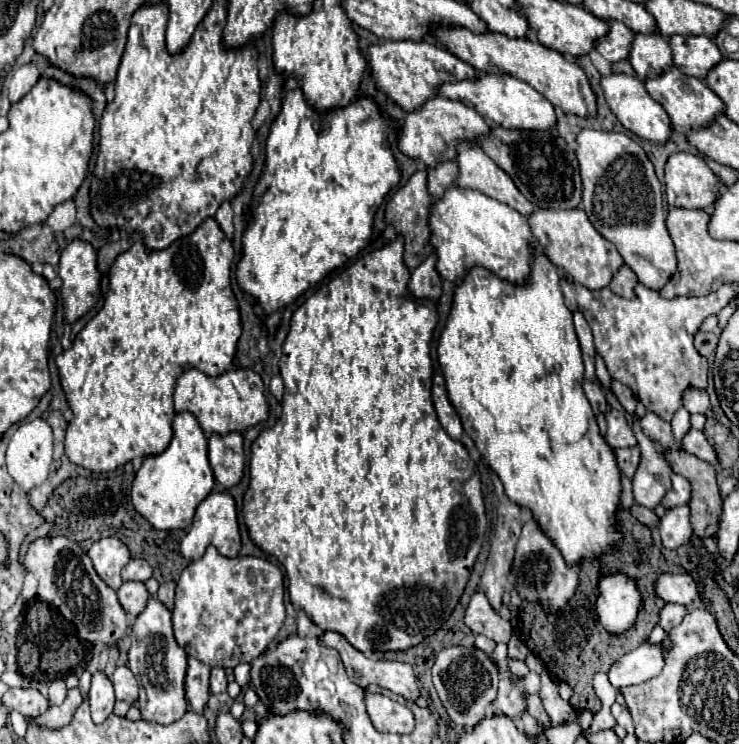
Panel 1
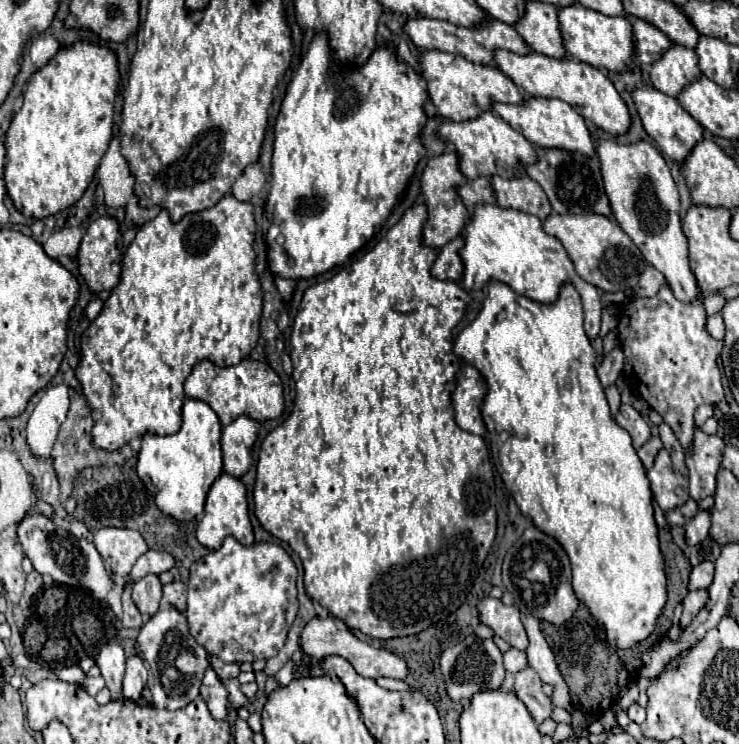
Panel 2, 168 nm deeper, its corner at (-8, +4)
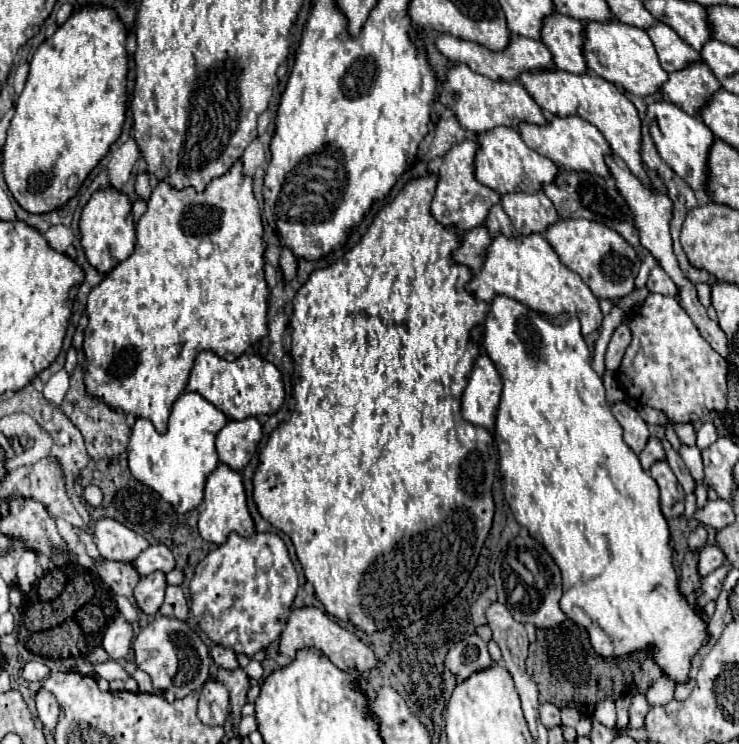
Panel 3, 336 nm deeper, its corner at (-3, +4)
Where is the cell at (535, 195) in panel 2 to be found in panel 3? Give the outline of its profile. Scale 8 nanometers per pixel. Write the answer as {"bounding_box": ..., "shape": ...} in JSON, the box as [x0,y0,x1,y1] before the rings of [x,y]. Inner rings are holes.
{"bounding_box":[502,192,558,234],"shape":[[[512,192],[502,196],[502,208],[518,234],[544,232],[558,220],[552,202],[544,192]]]}

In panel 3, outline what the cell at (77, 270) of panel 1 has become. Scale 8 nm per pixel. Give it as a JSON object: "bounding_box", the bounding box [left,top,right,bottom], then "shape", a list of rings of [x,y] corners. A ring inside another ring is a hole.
{"bounding_box":[80,188,134,274],"shape":[[[106,188],[94,192],[80,216],[80,242],[86,254],[86,260],[102,274],[114,270],[122,260],[126,260],[134,250],[134,222],[132,222],[132,206],[128,198],[114,188]]]}

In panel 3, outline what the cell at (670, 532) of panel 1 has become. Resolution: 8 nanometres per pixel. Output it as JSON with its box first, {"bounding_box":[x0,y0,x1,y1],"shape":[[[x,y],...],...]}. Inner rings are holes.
{"bounding_box":[688,524,706,550],"shape":[[[698,524],[692,532],[690,532],[690,536],[688,536],[688,546],[690,546],[690,550],[700,550],[704,544],[706,544],[706,528],[702,526],[702,524]]]}

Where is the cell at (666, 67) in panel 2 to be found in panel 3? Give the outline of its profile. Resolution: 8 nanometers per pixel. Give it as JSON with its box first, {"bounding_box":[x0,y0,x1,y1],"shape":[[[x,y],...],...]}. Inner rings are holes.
{"bounding_box":[662,62,720,116],"shape":[[[690,62],[686,68],[670,72],[668,80],[662,84],[662,92],[672,104],[684,112],[698,116],[706,100],[720,88],[712,70],[704,62]]]}

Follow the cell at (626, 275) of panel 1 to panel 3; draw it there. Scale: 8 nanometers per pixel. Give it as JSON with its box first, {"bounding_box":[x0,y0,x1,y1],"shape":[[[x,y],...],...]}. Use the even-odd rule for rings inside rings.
{"bounding_box":[646,266,678,296],"shape":[[[660,266],[652,268],[648,282],[646,282],[646,288],[650,292],[658,292],[658,294],[664,294],[664,296],[676,296],[678,294],[676,284],[666,276],[666,272]]]}

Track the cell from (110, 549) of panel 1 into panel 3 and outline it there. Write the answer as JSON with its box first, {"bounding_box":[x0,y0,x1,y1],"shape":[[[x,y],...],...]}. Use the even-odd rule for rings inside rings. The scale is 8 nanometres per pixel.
{"bounding_box":[94,518,148,562],"shape":[[[102,518],[94,526],[96,546],[102,558],[106,560],[118,560],[118,562],[134,562],[142,550],[148,548],[148,542],[144,536],[132,532],[124,524]]]}

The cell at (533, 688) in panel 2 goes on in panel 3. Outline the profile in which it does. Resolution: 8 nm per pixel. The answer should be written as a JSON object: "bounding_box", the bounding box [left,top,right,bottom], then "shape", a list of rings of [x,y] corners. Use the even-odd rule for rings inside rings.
{"bounding_box":[540,704,560,728],"shape":[[[540,704],[540,720],[546,728],[560,724],[560,710],[554,704]]]}

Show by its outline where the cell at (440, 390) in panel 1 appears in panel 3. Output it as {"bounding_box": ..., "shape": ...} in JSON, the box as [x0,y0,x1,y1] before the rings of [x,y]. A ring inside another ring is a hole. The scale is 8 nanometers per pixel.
{"bounding_box":[462,354,502,432],"shape":[[[480,354],[472,366],[468,386],[462,394],[462,418],[474,426],[494,432],[496,408],[500,402],[502,380],[486,354]]]}

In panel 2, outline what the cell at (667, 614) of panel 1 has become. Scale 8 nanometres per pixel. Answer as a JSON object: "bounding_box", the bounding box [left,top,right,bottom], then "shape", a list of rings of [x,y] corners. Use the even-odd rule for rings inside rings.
{"bounding_box":[681,588,709,628],"shape":[[[703,588],[703,590],[693,590],[689,592],[685,598],[683,598],[683,616],[681,616],[681,628],[687,628],[691,626],[691,622],[695,620],[695,616],[699,614],[699,610],[705,608],[709,600],[709,592]]]}

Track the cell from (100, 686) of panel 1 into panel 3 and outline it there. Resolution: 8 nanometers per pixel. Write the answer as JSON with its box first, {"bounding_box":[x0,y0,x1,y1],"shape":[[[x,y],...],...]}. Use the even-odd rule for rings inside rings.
{"bounding_box":[102,616,132,660],"shape":[[[116,616],[114,622],[108,626],[106,634],[104,634],[104,640],[102,640],[102,648],[108,652],[108,656],[112,660],[116,658],[126,658],[128,652],[130,652],[130,644],[132,644],[132,626]]]}

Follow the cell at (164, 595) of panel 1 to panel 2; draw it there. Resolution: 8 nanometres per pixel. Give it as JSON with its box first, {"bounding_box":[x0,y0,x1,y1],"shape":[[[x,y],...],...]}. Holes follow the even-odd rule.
{"bounding_box":[163,582,187,612],"shape":[[[171,582],[163,586],[163,602],[177,608],[179,612],[185,612],[187,608],[187,592],[183,582]]]}

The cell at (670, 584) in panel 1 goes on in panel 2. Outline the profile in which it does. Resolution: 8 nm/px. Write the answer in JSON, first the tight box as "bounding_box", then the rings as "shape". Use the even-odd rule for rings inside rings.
{"bounding_box":[689,560,715,590],"shape":[[[705,560],[699,566],[695,566],[691,572],[691,578],[689,578],[689,590],[709,588],[711,580],[713,580],[713,570],[715,570],[715,564],[711,560]]]}

